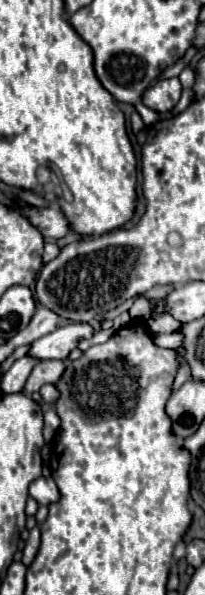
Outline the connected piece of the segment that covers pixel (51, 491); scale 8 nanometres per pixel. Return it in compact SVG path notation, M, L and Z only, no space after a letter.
M40 476L30 484L30 496L34 500L38 500L38 504L48 506L48 504L56 502L60 494L58 494L58 488L56 488L56 482L52 480L52 476L48 476L48 478Z

